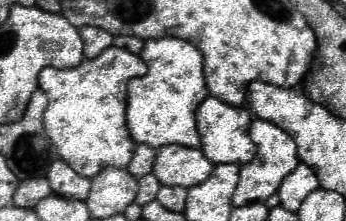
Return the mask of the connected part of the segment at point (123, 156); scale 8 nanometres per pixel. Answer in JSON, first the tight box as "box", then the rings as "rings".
{"box":[39,46,145,178],"rings":[[[109,46],[97,58],[83,60],[75,68],[47,66],[39,74],[39,88],[47,94],[49,104],[43,116],[47,136],[57,148],[57,154],[77,172],[93,178],[103,166],[125,168],[133,156],[135,142],[125,124],[127,80],[143,76],[145,62],[119,46]]]}

